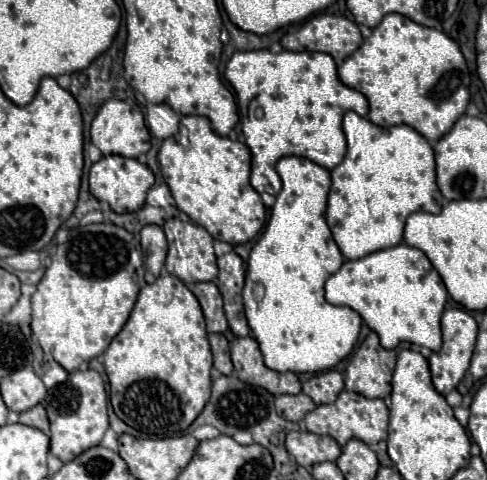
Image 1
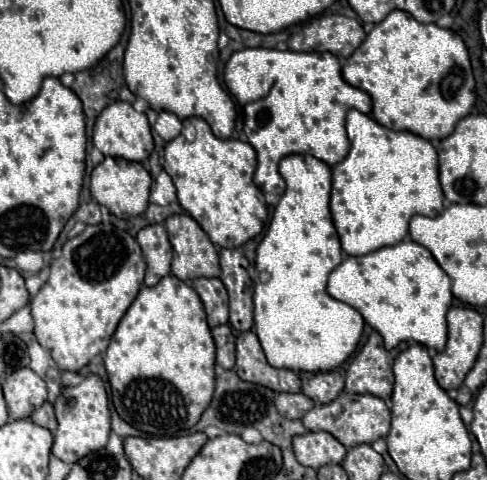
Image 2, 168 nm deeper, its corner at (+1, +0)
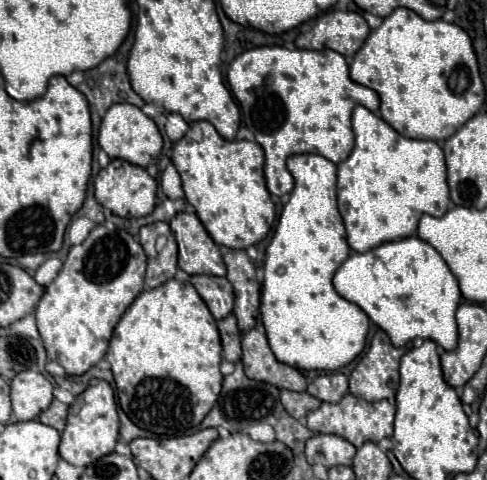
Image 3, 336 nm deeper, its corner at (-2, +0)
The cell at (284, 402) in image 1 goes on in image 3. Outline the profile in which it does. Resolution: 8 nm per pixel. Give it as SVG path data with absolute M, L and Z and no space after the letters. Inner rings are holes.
M280 391L280 401L286 407L286 411L294 417L294 419L304 419L306 413L314 411L320 407L320 399L312 397L310 393L296 393L296 391Z

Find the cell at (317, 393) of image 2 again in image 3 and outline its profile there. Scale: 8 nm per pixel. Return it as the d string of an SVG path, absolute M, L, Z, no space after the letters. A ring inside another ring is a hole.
M322 373L308 385L308 393L320 401L338 403L348 393L348 377L342 373Z

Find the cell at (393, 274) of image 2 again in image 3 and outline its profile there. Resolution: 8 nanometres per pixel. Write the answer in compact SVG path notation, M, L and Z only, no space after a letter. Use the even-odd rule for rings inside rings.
M416 235L382 243L366 253L352 253L336 271L334 289L382 327L394 347L402 347L416 337L430 339L446 351L458 343L454 319L462 299L458 279L440 253Z

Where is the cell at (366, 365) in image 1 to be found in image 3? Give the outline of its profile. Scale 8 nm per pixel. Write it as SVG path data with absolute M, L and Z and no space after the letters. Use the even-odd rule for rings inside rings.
M376 331L370 349L350 375L350 393L366 401L388 399L394 403L400 385L398 363L402 353L402 349L390 343L384 331Z

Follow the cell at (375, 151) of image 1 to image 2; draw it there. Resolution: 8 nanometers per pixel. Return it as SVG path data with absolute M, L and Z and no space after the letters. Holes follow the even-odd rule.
M351 109L347 113L347 135L351 141L349 155L333 167L333 191L331 191L331 215L339 233L341 247L347 255L367 255L387 245L397 245L407 235L407 225L413 215L437 217L443 211L443 191L439 185L437 151L435 147L413 133L391 131L381 127L369 115Z

